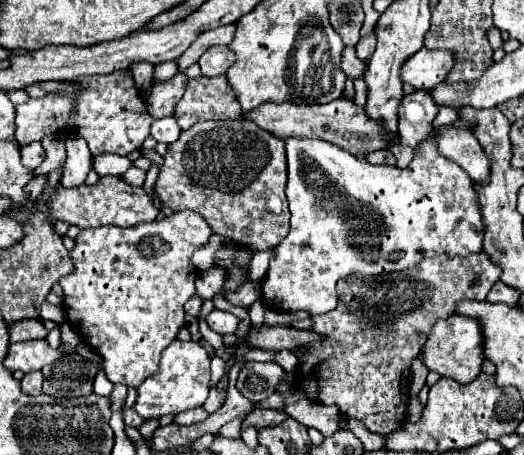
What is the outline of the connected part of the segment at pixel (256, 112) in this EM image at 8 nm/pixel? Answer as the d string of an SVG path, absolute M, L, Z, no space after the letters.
M335 99L333 103L327 105L301 105L301 107L297 107L295 103L263 103L261 107L255 107L253 111L249 111L249 115L243 117L257 123L261 129L269 131L279 139L317 137L335 143L345 151L351 151L353 155L361 157L377 149L387 149L391 143L391 139L383 133L381 123L373 123L371 119L367 119L365 111L347 99Z

